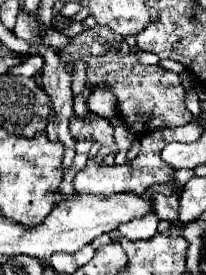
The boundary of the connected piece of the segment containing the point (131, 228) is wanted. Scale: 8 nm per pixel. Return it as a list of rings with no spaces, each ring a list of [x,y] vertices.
[[[151,213],[149,217],[133,217],[131,221],[117,227],[117,231],[119,231],[119,235],[127,237],[129,241],[151,239],[157,233],[157,223],[159,223],[159,219]]]

